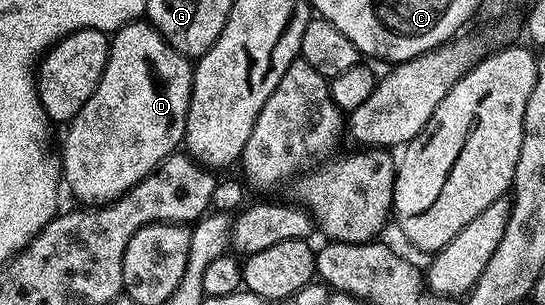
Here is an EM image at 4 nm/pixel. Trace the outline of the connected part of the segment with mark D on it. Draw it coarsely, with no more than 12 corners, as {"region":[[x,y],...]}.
{"region":[[147,21],[111,36],[62,179],[122,198],[183,144],[193,60]]}

